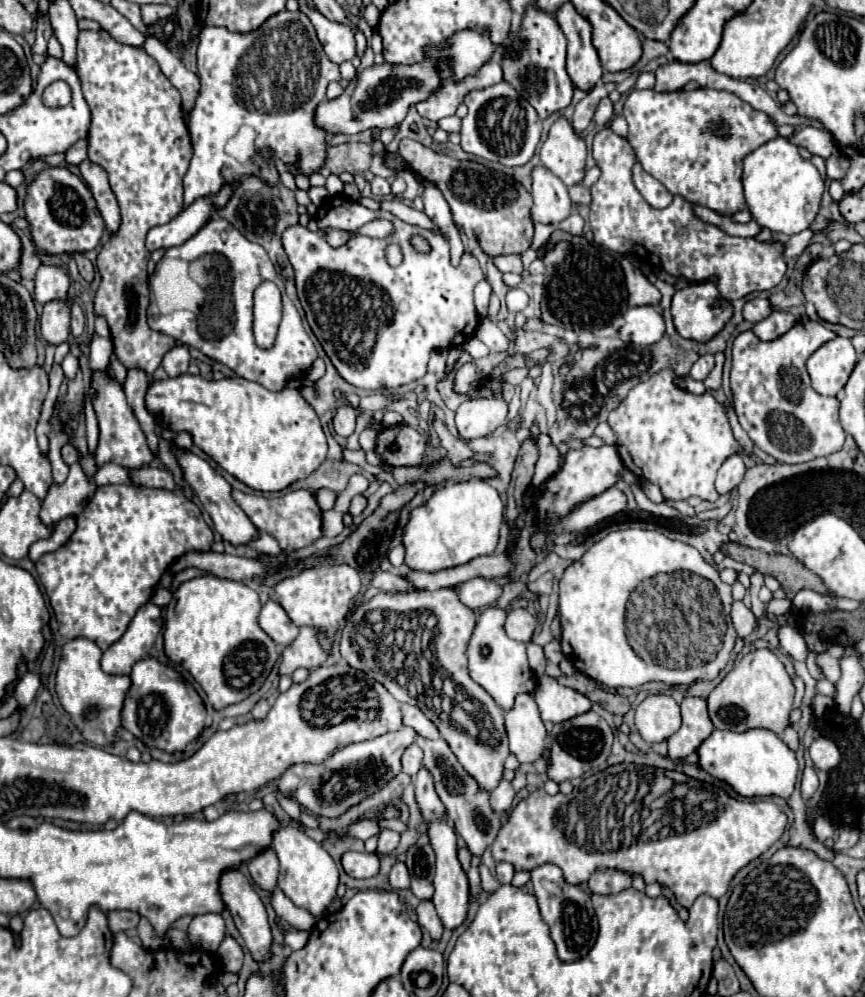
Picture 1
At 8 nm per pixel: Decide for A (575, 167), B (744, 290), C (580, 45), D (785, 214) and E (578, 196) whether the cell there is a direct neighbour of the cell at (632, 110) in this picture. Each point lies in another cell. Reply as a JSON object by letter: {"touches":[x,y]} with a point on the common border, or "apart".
{"A":"apart","B":{"touches":[632,149]},"C":"apart","D":{"touches":[742,167]},"E":"apart"}

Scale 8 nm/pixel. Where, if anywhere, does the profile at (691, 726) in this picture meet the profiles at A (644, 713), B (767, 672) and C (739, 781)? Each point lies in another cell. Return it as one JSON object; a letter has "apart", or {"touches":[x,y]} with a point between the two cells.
{"A":{"touches":[680,724]},"B":{"touches":[708,714]},"C":{"touches":[704,740]}}

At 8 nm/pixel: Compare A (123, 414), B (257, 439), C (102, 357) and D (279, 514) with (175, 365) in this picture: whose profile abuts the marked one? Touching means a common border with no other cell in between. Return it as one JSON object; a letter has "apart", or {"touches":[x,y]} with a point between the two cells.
{"A":"apart","B":{"touches":[177,375]},"C":"apart","D":"apart"}

